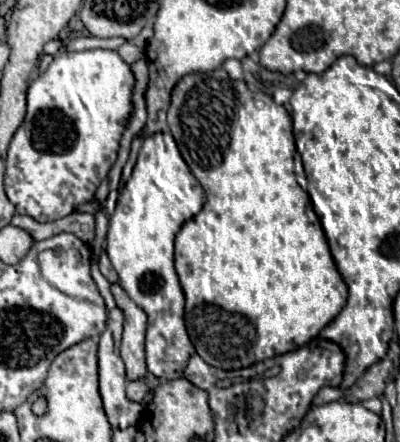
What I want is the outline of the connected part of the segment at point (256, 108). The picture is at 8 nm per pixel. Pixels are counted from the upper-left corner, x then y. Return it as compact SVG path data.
M222 68L212 70L212 72L192 72L186 74L172 90L172 102L168 110L168 126L170 132L180 148L182 158L186 160L190 172L198 178L206 192L206 204L202 210L186 220L182 228L176 234L176 244L174 244L174 262L176 262L176 272L180 278L180 286L186 296L186 330L188 336L196 348L196 354L210 366L216 366L220 370L240 370L248 368L256 362L262 362L266 358L274 358L286 352L294 352L308 344L312 338L320 334L322 328L326 328L338 312L344 308L346 298L348 298L348 288L342 280L342 276L336 270L336 264L330 256L328 242L324 236L324 230L320 226L320 220L312 208L310 196L306 189L307 177L304 172L303 163L296 144L294 144L294 134L292 134L292 118L288 110L280 104L276 104L268 94L264 92L250 92L242 80L232 80Z

